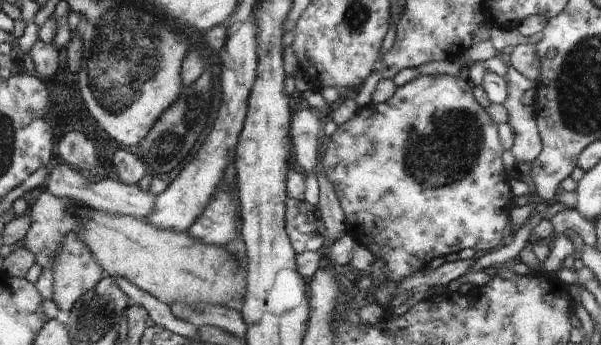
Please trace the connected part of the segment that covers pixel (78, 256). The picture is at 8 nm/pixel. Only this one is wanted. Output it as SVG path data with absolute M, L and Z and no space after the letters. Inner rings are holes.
M72 230L64 231L63 247L59 247L55 263L50 269L53 271L53 297L52 301L59 310L71 311L73 305L97 287L101 279L108 277L108 274L99 267L99 263L93 259L89 247L79 239L79 235Z

